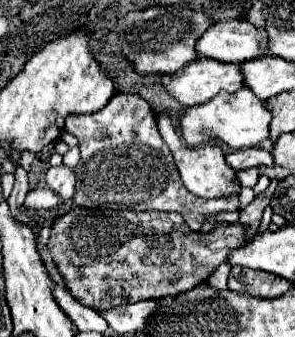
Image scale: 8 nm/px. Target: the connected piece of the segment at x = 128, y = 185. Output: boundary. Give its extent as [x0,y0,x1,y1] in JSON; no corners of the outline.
[65,94,239,232]

